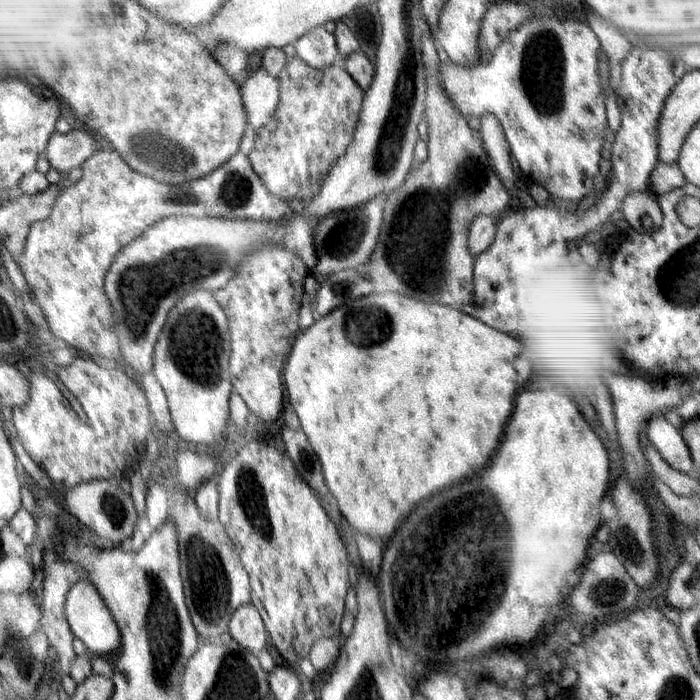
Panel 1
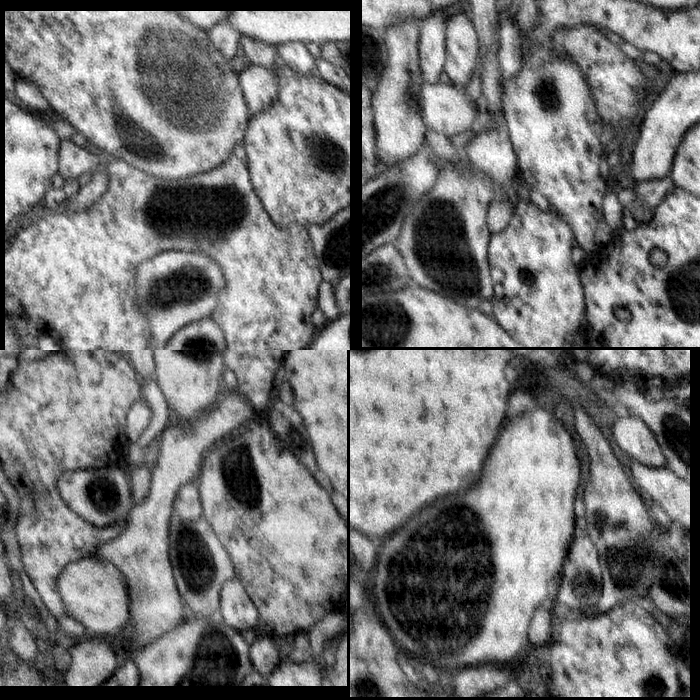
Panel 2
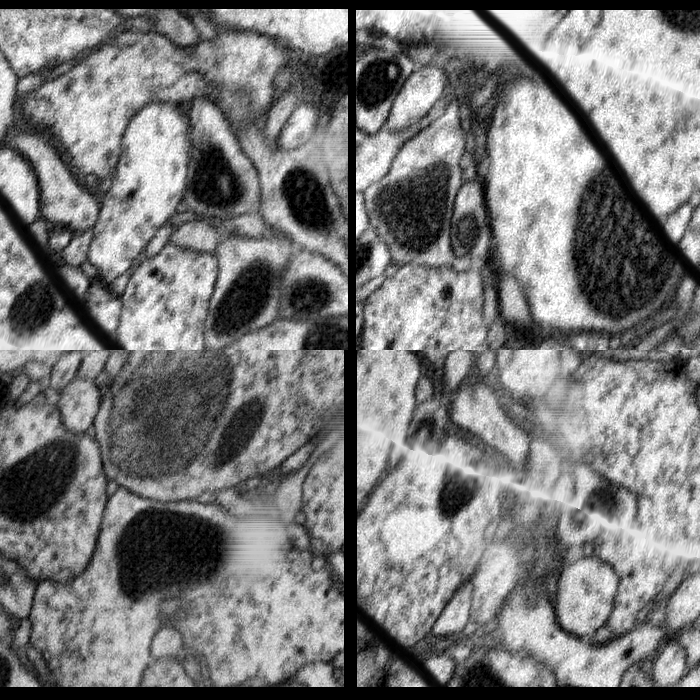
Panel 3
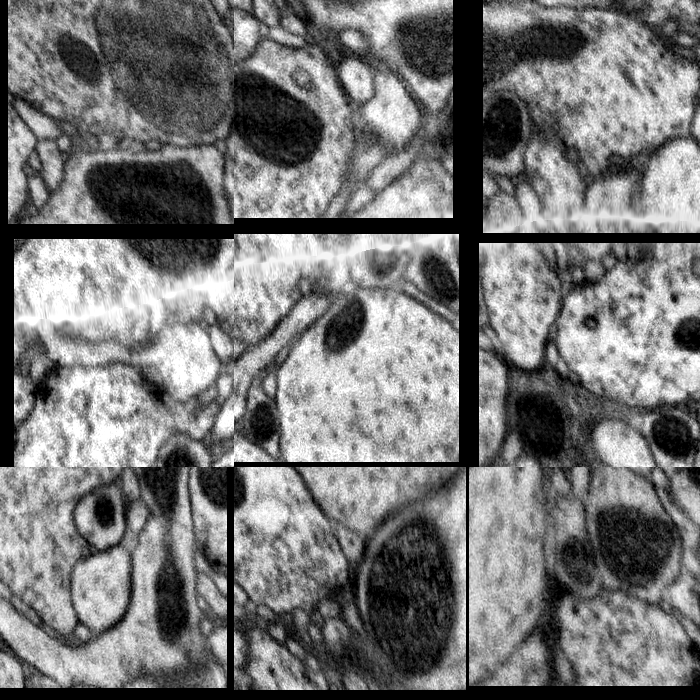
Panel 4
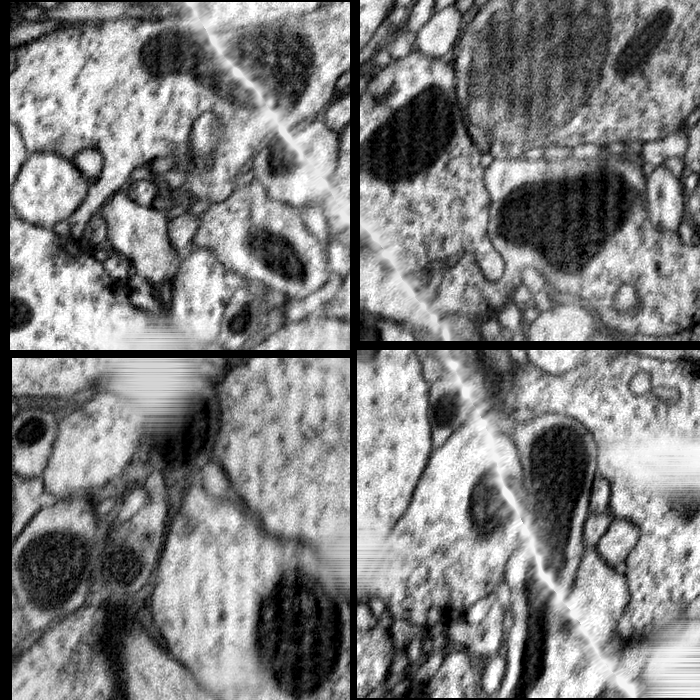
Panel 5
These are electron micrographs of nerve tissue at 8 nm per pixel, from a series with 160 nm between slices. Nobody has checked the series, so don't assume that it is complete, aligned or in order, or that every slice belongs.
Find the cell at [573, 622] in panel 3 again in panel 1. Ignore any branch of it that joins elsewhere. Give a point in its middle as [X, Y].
[90, 620]

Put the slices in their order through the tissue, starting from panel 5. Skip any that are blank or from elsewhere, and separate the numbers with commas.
5, 4, 3, 2, 1

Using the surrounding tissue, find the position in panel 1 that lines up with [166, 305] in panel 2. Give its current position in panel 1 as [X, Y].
[148, 292]

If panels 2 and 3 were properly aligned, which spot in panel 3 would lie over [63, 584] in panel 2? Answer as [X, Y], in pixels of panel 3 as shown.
[626, 589]

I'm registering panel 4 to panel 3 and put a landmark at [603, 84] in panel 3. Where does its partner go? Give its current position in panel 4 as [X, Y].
[417, 387]

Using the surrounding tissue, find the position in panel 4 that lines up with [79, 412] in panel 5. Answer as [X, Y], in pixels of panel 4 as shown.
[626, 416]

